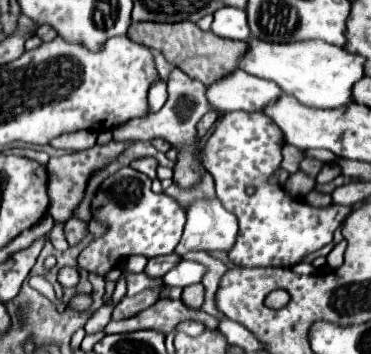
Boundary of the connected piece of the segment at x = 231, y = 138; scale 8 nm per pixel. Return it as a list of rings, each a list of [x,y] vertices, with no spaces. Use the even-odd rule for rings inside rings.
[[[230,112],[224,116],[224,120],[218,120],[214,132],[208,136],[208,140],[202,148],[200,160],[202,160],[202,166],[212,174],[212,178],[216,182],[216,196],[220,198],[220,202],[224,204],[226,210],[236,214],[238,224],[240,224],[236,244],[228,252],[228,258],[238,266],[248,266],[248,268],[250,266],[252,268],[254,266],[284,266],[284,268],[290,268],[290,266],[298,264],[306,254],[316,252],[322,246],[326,246],[328,242],[332,242],[334,230],[352,212],[350,206],[340,206],[340,204],[330,204],[324,208],[310,206],[302,196],[292,196],[282,186],[270,184],[272,174],[280,168],[280,162],[282,162],[282,154],[280,154],[282,146],[284,146],[284,134],[272,120],[268,120],[268,116],[264,112]],[[248,186],[252,186],[256,190],[252,196],[244,194],[244,190]]]

